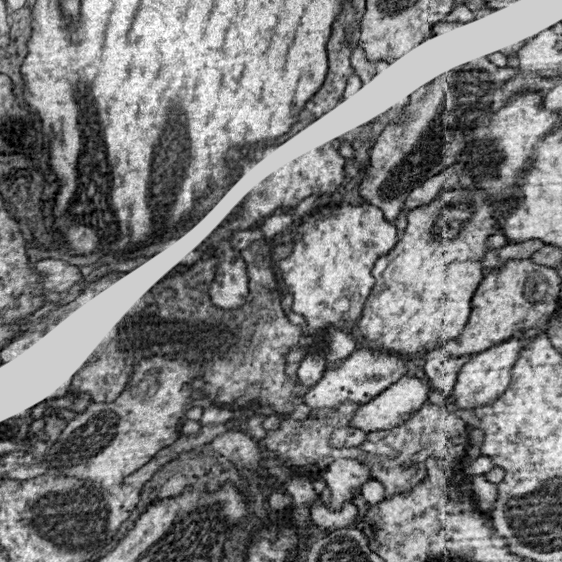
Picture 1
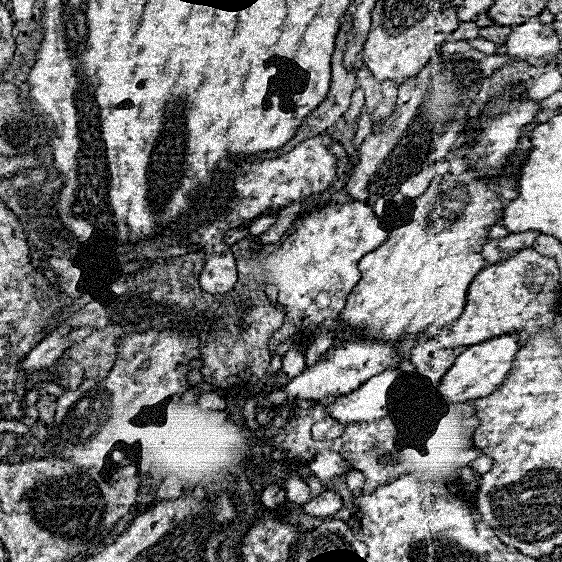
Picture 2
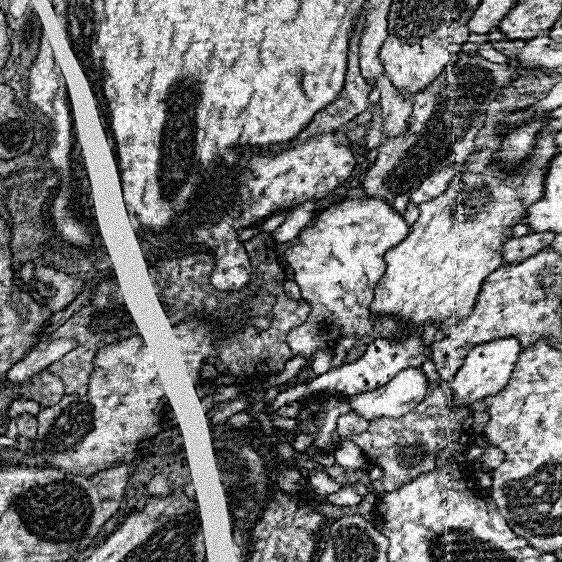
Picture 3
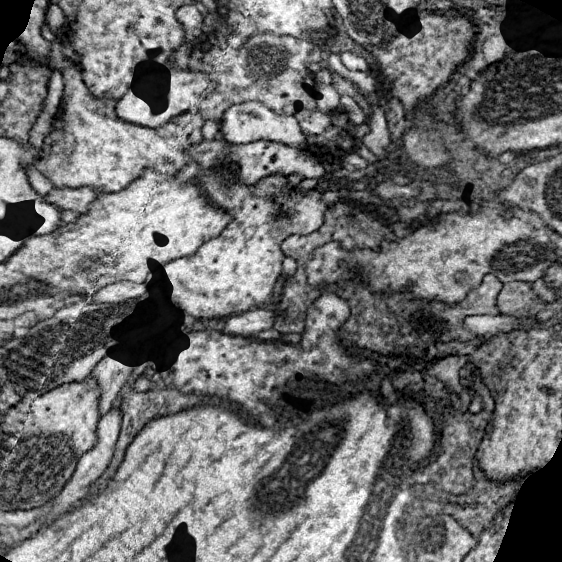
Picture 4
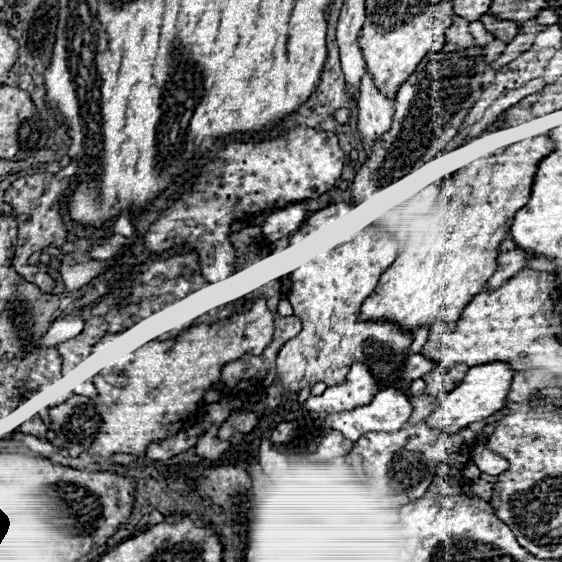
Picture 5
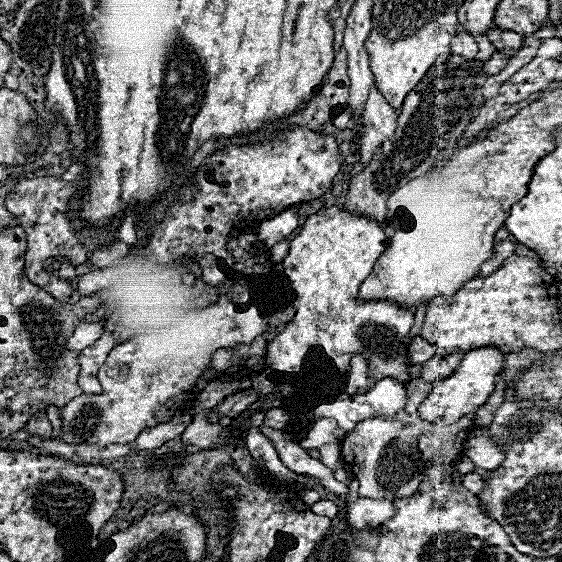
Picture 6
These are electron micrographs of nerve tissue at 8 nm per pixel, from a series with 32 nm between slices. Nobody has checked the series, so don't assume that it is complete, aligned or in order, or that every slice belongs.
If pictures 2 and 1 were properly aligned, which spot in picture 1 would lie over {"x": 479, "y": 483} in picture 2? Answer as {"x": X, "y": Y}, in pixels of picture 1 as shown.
{"x": 493, "y": 494}

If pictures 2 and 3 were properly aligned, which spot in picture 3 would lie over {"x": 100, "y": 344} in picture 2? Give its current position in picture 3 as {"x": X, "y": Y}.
{"x": 80, "y": 359}

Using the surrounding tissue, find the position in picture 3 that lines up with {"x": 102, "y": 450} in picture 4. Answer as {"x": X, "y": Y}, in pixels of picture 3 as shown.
{"x": 370, "y": 51}

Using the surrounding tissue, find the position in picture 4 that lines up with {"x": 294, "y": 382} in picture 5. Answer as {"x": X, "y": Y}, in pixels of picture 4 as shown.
{"x": 316, "y": 196}

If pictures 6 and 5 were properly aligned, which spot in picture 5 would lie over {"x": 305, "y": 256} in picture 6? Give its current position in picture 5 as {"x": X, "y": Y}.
{"x": 314, "y": 271}

